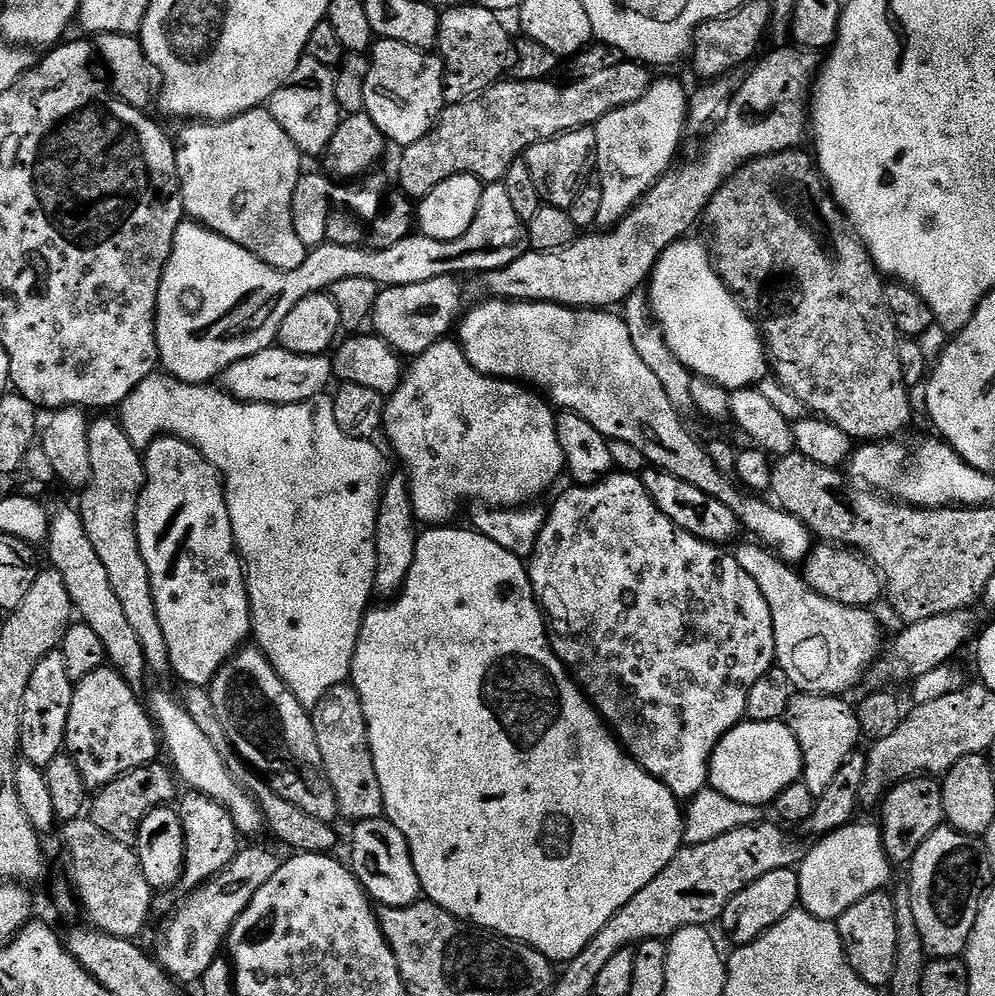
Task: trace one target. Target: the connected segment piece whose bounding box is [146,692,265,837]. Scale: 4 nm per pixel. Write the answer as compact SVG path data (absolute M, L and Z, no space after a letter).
M152 692L148 696L148 700L146 696L146 707L158 729L158 735L162 741L162 748L166 756L168 752L169 758L167 757L167 759L170 761L179 783L181 785L189 784L187 786L189 789L199 792L222 805L231 814L239 835L246 837L246 835L252 836L260 830L262 832L265 823L260 808L257 806L253 797L229 773L228 768L222 762L221 755L218 754L218 750L215 750L213 743L210 742L210 738L207 738L206 734L203 734L202 730L195 725L194 718L190 718L190 714L186 714L183 703L180 703L177 699L175 701L168 692Z

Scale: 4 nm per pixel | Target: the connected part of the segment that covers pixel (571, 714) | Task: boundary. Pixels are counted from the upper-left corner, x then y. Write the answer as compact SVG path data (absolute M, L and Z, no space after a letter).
M428 526L419 533L417 549L414 551L413 566L410 567L404 588L401 589L395 599L381 603L379 605L381 608L376 608L377 606L369 607L360 627L358 642L354 650L350 683L356 689L356 693L359 694L362 710L366 714L368 741L374 758L374 770L378 770L378 783L382 785L384 816L399 830L402 838L406 838L410 858L414 862L414 870L418 874L420 891L432 903L438 905L442 910L446 910L461 922L467 922L506 940L517 940L519 944L528 944L535 952L541 952L545 958L553 962L559 962L559 960L567 962L573 960L578 954L582 954L582 950L586 950L590 938L594 938L594 934L598 934L598 930L602 930L602 926L606 926L606 922L610 922L610 918L614 918L614 914L618 914L618 910L622 910L622 906L626 906L626 902L630 902L630 898L634 898L634 894L638 894L638 890L642 890L642 886L650 886L650 882L654 882L654 878L658 878L658 874L662 874L662 870L666 870L669 862L679 854L684 844L685 813L682 811L682 804L678 797L658 778L644 772L642 766L638 766L635 760L624 751L612 729L600 719L599 712L593 708L590 701L588 701L588 697L581 692L580 685L572 679L563 662L553 654L552 641L548 638L546 617L540 607L539 600L536 598L536 591L532 588L525 561L521 557L510 554L510 550L502 550L502 546L498 546L498 542L486 538L471 526L465 526L465 528L452 527Z

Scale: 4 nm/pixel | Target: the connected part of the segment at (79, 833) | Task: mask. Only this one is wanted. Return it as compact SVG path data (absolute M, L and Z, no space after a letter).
M79 818L65 823L64 840L72 847L68 856L71 887L88 915L87 922L95 931L119 939L135 941L148 924L152 912L154 890L142 874L140 860L129 845L114 842L110 834L102 834L90 818Z

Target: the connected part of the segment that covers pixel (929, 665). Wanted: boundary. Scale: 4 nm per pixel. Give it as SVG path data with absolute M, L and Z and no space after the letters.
M971 611L938 614L934 618L922 618L922 622L907 625L904 633L883 649L883 656L877 659L866 676L866 684L872 690L880 690L888 686L891 680L900 680L906 676L917 678L935 670L943 664L953 661L953 658L964 646L968 639L975 637L978 632L976 620Z

